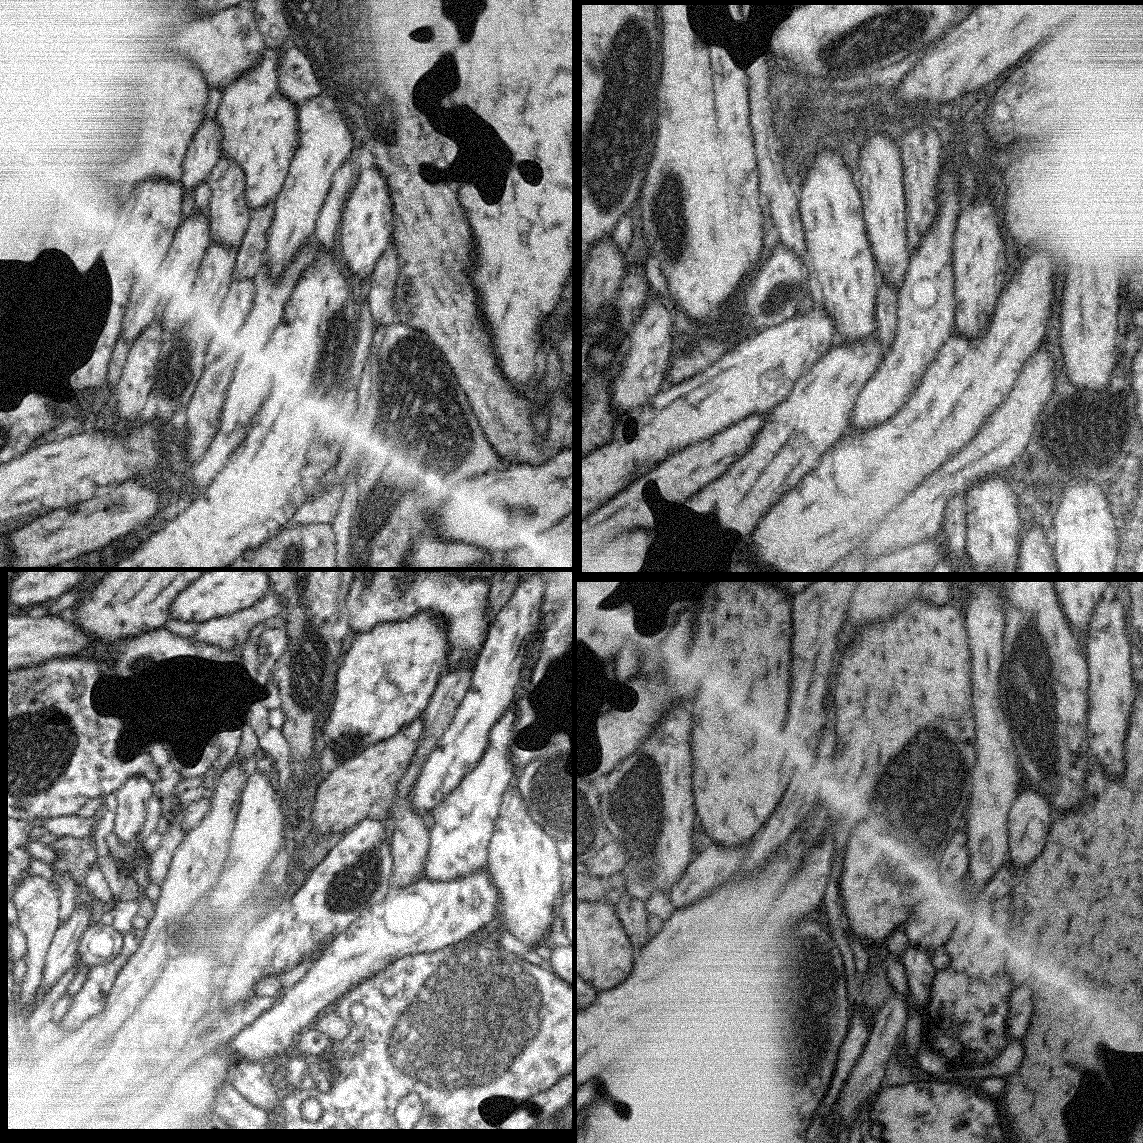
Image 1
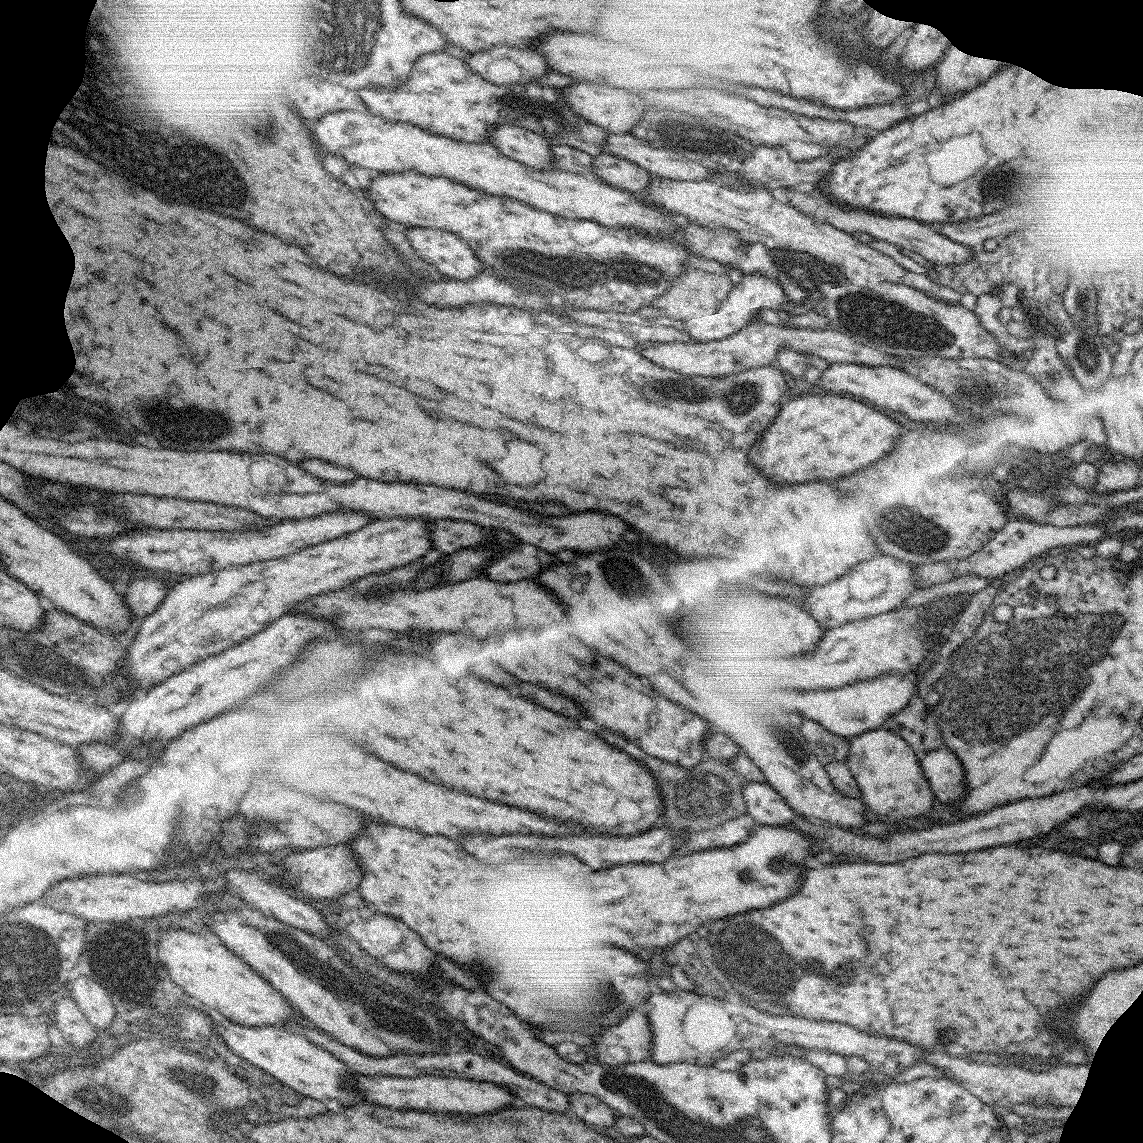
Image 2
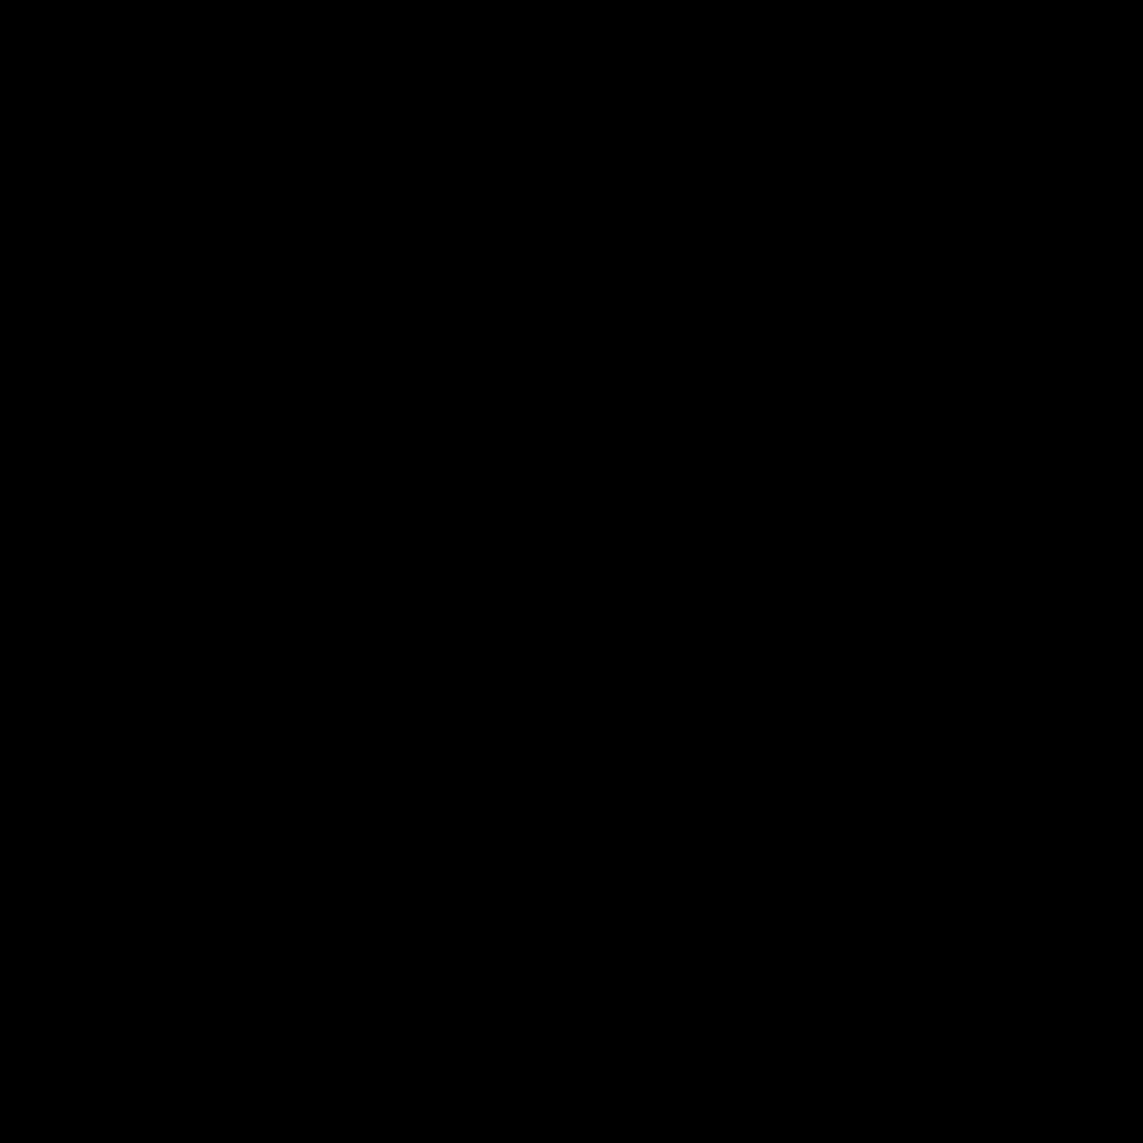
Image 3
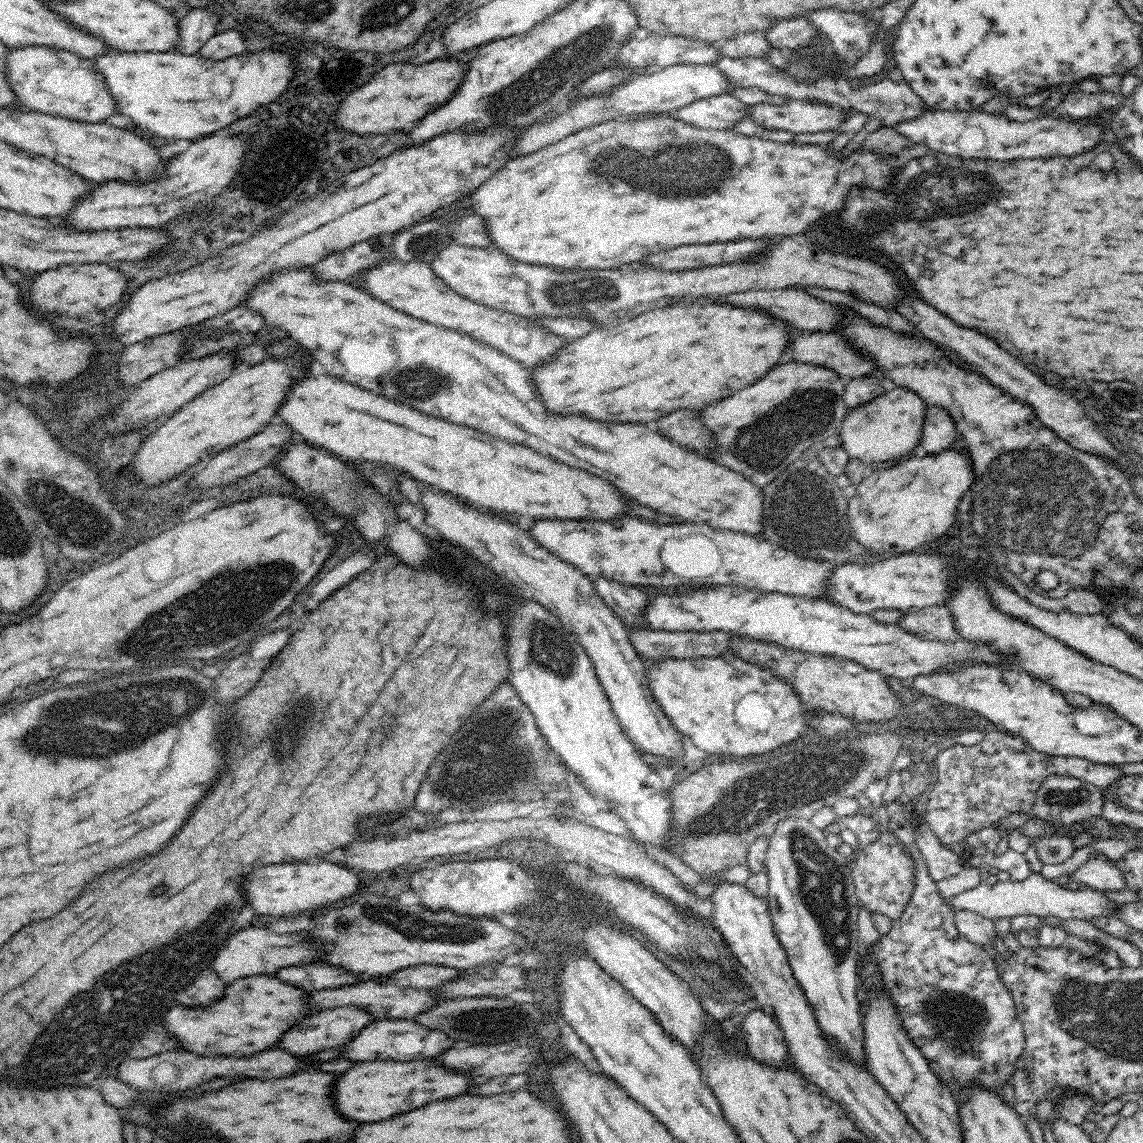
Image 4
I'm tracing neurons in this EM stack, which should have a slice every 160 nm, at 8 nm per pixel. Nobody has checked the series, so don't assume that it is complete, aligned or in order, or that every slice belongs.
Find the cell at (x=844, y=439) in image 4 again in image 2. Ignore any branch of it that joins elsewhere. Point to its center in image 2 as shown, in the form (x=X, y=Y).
(x=891, y=784)

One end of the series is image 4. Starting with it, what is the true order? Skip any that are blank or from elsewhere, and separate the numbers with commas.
4, 1, 2

